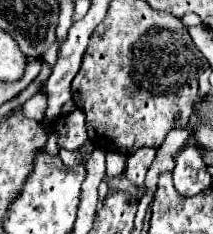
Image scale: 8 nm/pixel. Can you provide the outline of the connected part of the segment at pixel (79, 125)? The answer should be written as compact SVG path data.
M76 110L76 112L68 114L68 116L62 116L56 122L56 128L60 132L58 142L66 150L77 150L88 140L86 126L84 126L84 112L82 110Z

